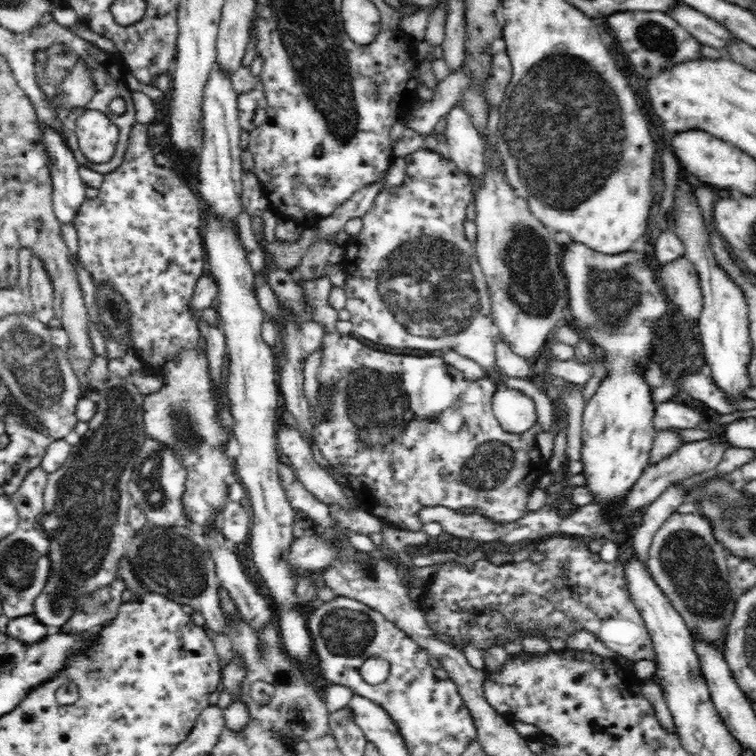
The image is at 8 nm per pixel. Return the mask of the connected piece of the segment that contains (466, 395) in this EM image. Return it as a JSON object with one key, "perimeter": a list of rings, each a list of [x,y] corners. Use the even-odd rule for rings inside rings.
{"perimeter":[[[292,268],[289,272],[304,287],[306,299],[310,301],[310,305],[314,309],[312,320],[322,323],[324,329],[326,329],[326,334],[322,336],[322,344],[320,344],[322,346],[320,349],[323,352],[321,358],[322,364],[320,364],[317,372],[317,379],[320,384],[318,397],[319,408],[316,411],[317,422],[314,427],[309,427],[308,433],[312,437],[312,440],[315,440],[322,456],[328,460],[329,464],[336,467],[340,473],[346,475],[346,486],[353,491],[353,495],[356,501],[358,501],[358,508],[378,517],[387,526],[394,526],[408,531],[420,531],[423,523],[418,518],[418,511],[423,506],[430,505],[442,505],[452,510],[474,508],[478,514],[482,514],[482,516],[493,520],[497,524],[510,523],[522,518],[527,513],[526,510],[528,510],[528,507],[526,507],[528,494],[536,488],[540,476],[546,473],[547,460],[542,457],[542,453],[537,445],[538,432],[542,432],[542,428],[546,428],[546,424],[542,424],[542,416],[536,415],[535,423],[526,432],[511,433],[510,431],[506,431],[494,416],[494,405],[492,405],[494,394],[498,392],[502,380],[491,378],[490,374],[487,374],[480,380],[470,382],[464,380],[462,374],[450,366],[450,364],[446,364],[440,356],[424,356],[422,358],[422,356],[402,356],[402,354],[380,352],[378,349],[363,344],[353,334],[340,334],[335,327],[338,321],[337,310],[334,310],[329,303],[329,294],[333,286],[331,280],[327,276],[318,278],[318,280],[301,280],[297,276],[297,268]],[[324,387],[332,387],[334,394],[332,396],[325,396],[323,394]]]}

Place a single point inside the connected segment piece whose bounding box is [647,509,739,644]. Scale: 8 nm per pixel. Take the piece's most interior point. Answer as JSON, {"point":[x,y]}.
{"point":[706,603]}

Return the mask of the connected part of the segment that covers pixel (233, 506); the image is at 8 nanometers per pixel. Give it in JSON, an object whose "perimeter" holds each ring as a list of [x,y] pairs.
{"perimeter":[[[239,502],[225,504],[220,514],[219,529],[222,535],[235,544],[244,542],[249,534],[249,509]]]}

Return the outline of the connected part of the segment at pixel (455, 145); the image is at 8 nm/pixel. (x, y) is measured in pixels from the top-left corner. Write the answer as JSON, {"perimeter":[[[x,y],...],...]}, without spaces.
{"perimeter":[[[455,105],[447,115],[444,130],[450,160],[471,178],[477,180],[486,174],[485,140],[474,127],[473,118],[462,105]]]}

